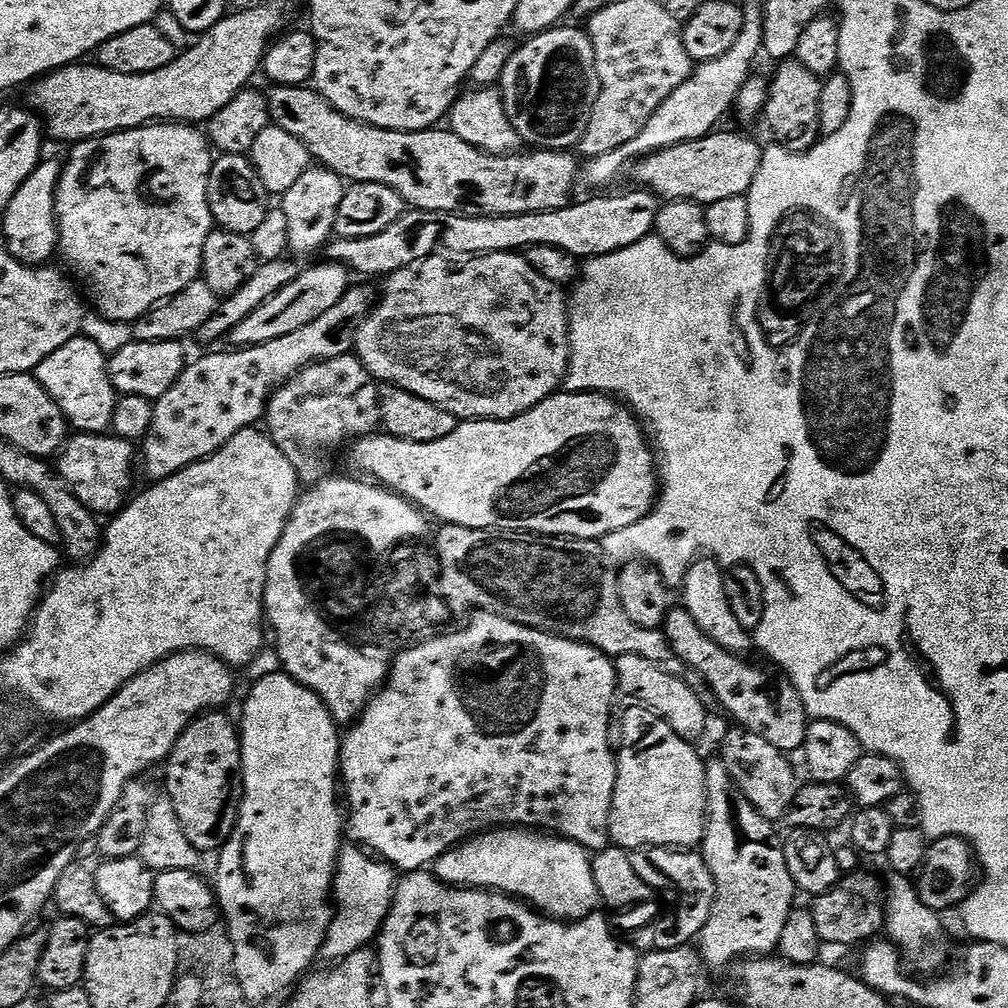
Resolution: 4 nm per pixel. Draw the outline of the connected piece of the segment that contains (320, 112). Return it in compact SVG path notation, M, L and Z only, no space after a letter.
M278 84L269 89L266 97L271 123L294 134L294 138L298 138L306 150L310 150L317 165L329 168L345 182L390 186L390 190L398 193L409 209L458 213L460 216L517 216L562 210L567 204L573 203L572 191L578 188L578 160L567 151L521 150L507 156L492 156L489 152L470 146L470 142L462 142L462 138L458 138L451 130L395 132L375 128L361 120L352 120L337 108L332 108L330 102L323 100L312 86Z

